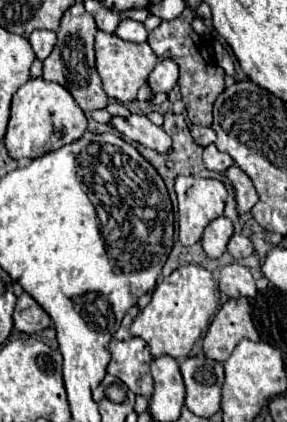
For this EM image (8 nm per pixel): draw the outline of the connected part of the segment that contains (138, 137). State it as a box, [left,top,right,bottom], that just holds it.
[111,115,171,153]

